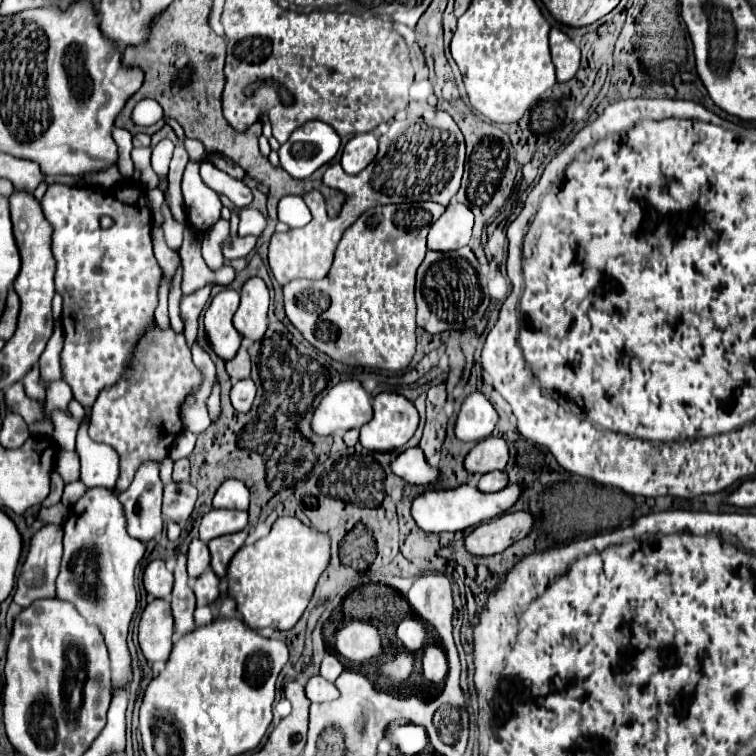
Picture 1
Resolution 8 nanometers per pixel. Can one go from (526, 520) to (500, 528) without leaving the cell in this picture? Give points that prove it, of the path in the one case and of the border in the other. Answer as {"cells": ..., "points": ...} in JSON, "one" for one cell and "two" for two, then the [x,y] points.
{"cells":"one","points":[[513,521]]}

